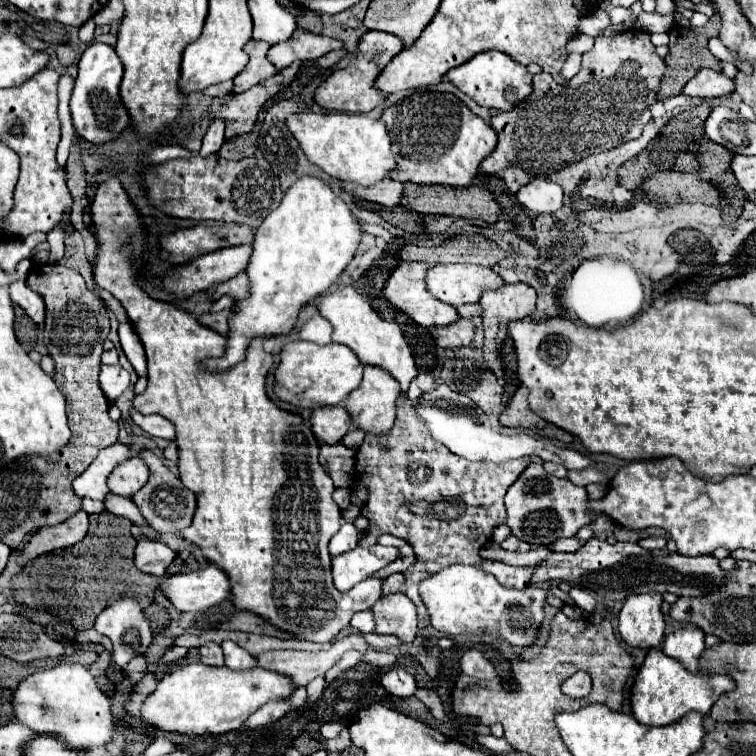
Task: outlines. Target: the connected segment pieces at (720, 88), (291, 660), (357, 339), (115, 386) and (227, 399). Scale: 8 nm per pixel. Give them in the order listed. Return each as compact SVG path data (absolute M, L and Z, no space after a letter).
M702 68L686 86L684 94L692 98L718 98L718 96L728 96L734 90L734 80L724 76L722 72Z
M350 638L338 640L330 650L322 652L300 652L300 650L268 650L256 656L258 664L272 668L274 672L286 674L294 680L296 686L306 686L314 678L324 676L348 650Z
M356 282L336 284L336 290L318 298L318 312L332 324L332 342L350 346L362 364L372 364L388 370L402 386L402 392L408 390L410 380L418 374L416 362L410 352L410 346L404 338L402 328L396 322L382 320L366 298L362 298Z
M102 366L100 386L110 402L114 402L130 386L130 374L122 366Z
M118 178L102 182L96 196L90 200L88 212L88 228L98 240L98 254L92 262L94 282L120 300L146 350L148 386L134 398L134 408L142 414L160 414L176 426L180 480L198 498L194 520L182 530L184 540L200 546L204 556L230 576L236 608L256 612L274 626L296 634L300 640L336 636L350 624L354 612L372 608L382 596L384 580L368 578L346 594L338 592L332 582L328 542L342 526L340 508L332 498L334 484L318 462L318 440L306 420L296 412L278 408L266 394L266 376L274 364L274 356L264 350L264 338L258 336L250 340L242 362L222 372L204 368L204 360L224 356L228 336L200 324L198 316L144 292L140 276L146 272L146 258L142 256L148 254L148 234L142 214L132 204L122 182Z

